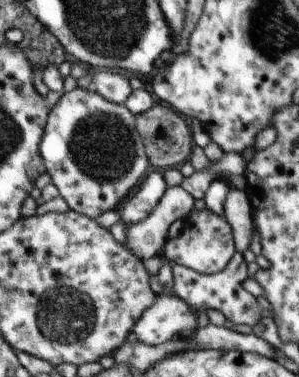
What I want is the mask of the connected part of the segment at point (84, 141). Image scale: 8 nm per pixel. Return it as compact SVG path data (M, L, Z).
M79 87L65 92L49 111L43 138L39 143L40 157L45 172L71 210L95 220L101 213L113 210L137 181L149 173L143 141L135 128L135 116L123 104L110 103L91 88L83 90Z

